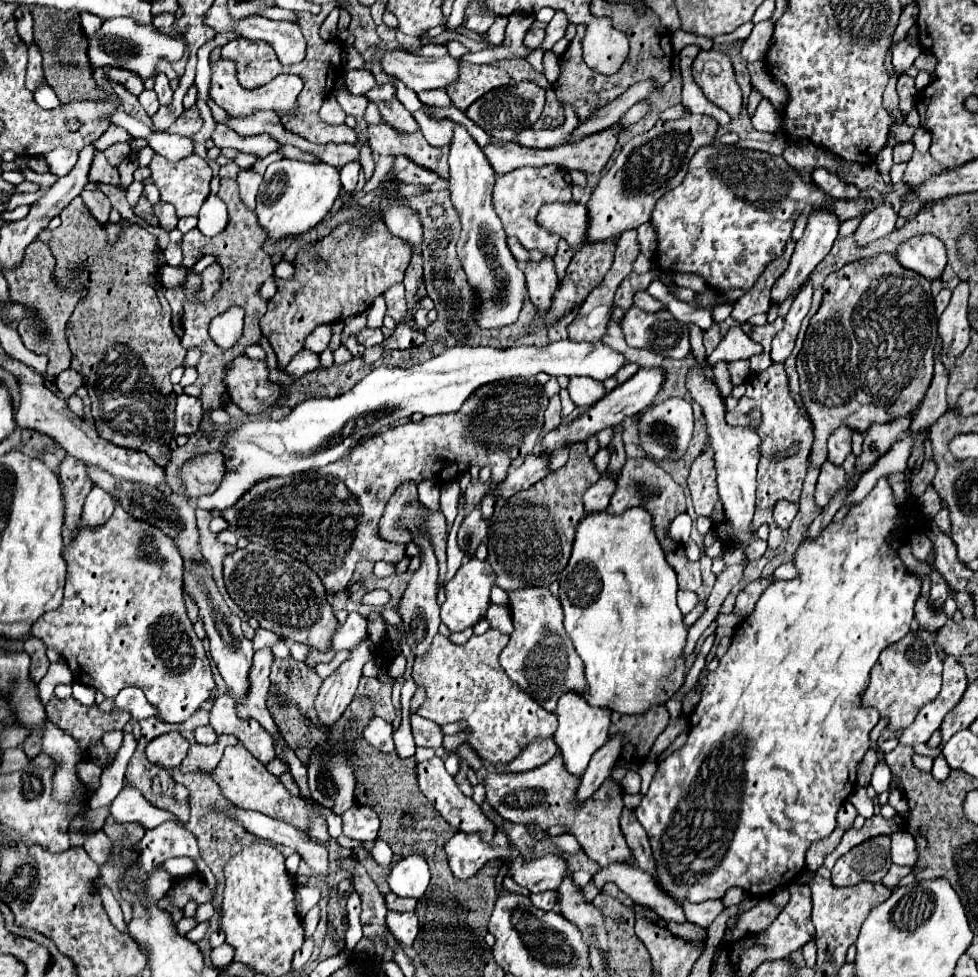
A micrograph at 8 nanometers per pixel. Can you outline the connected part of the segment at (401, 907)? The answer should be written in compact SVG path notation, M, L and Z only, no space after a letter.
M392 892L386 894L386 906L390 910L398 910L398 912L411 912L417 906L418 900L415 898L402 898L402 896L394 896Z

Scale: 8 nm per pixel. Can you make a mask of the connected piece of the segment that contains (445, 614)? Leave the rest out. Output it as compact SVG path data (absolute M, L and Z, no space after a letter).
M476 556L466 558L452 580L446 582L446 602L442 604L442 622L450 628L450 632L462 632L482 620L490 608L490 592L496 586L494 570L490 568L488 560L478 560Z

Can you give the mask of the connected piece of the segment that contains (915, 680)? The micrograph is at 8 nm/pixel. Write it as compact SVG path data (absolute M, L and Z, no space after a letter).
M918 628L910 630L908 636L890 644L870 674L870 684L862 696L862 706L876 708L882 718L888 720L888 728L894 732L904 730L914 722L918 710L938 696L942 686L942 660L934 644L934 634Z

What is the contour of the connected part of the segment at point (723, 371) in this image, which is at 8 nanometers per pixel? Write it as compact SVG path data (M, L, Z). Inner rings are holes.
M716 362L716 364L712 366L712 372L714 372L714 376L716 377L717 385L722 396L725 398L731 394L733 388L728 372L728 364L730 364L730 362Z

